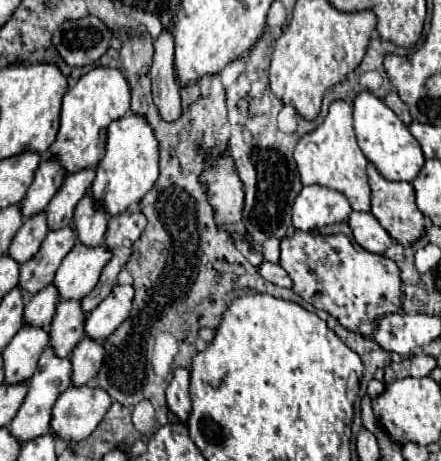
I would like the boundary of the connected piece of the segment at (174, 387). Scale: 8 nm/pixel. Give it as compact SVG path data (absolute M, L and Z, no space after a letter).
M176 368L174 370L174 380L170 382L166 390L168 398L168 408L170 412L180 420L180 424L186 424L188 414L190 414L190 394L188 394L188 384L190 384L190 374L186 368Z

